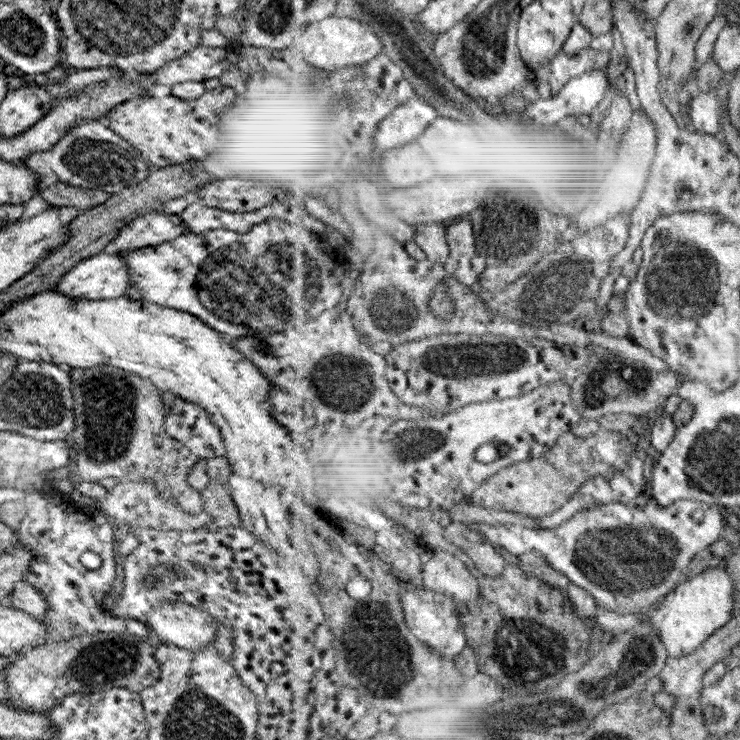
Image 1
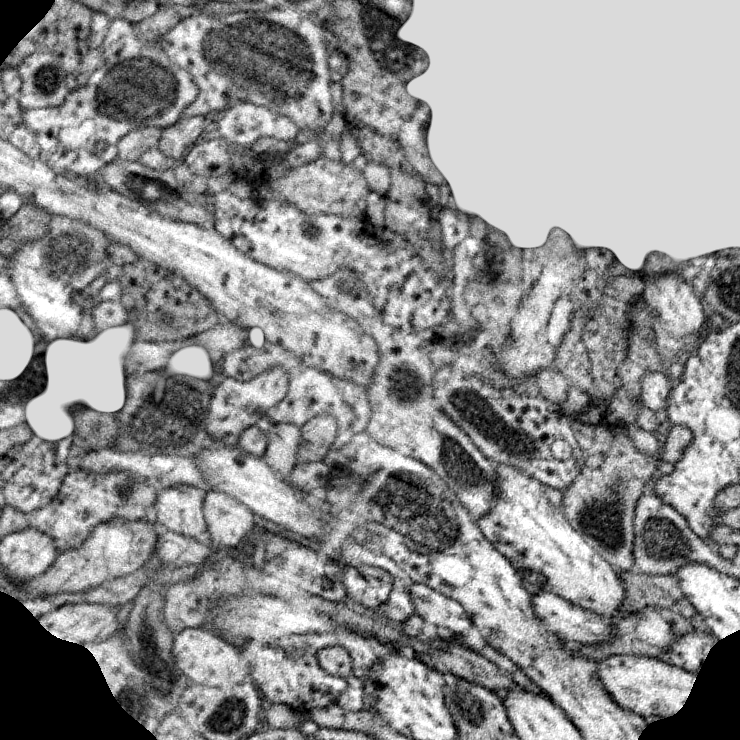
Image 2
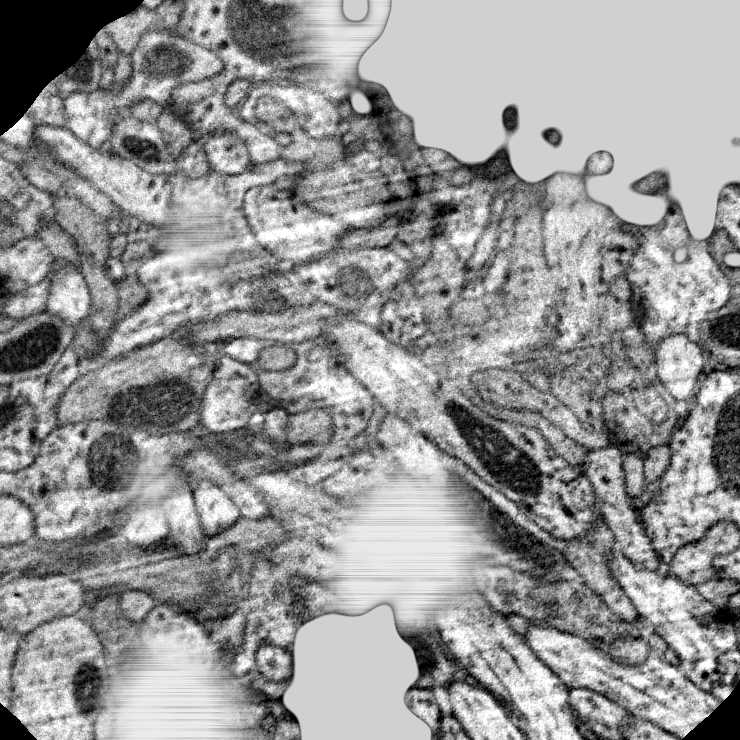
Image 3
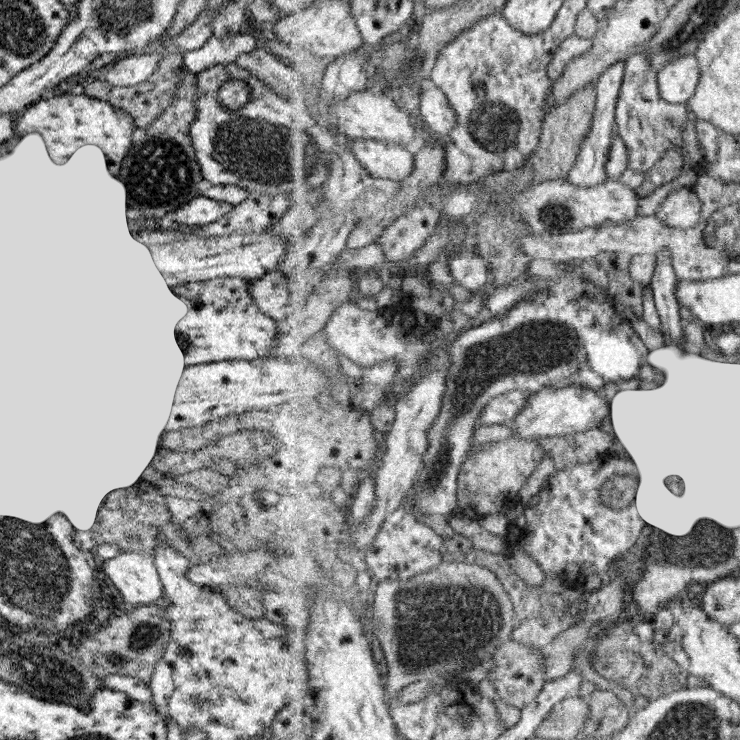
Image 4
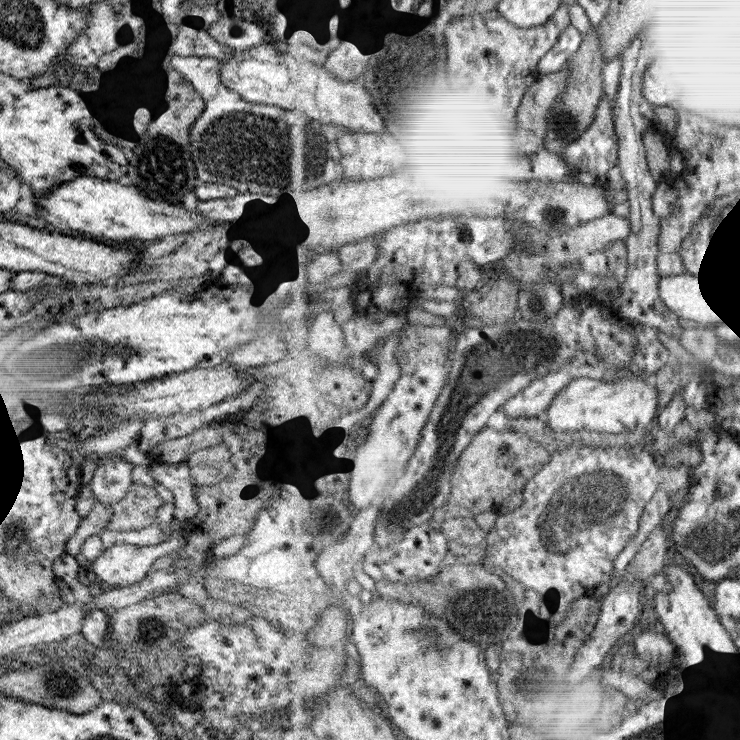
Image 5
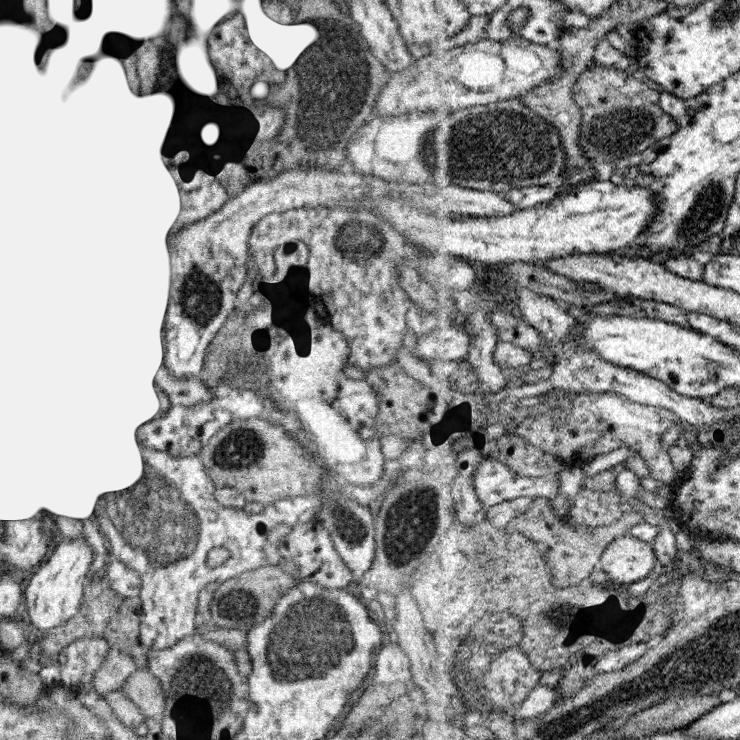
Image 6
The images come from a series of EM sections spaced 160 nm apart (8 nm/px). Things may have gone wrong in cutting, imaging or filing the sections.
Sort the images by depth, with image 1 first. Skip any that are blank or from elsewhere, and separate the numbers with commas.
1, 2, 3, 4, 5, 6

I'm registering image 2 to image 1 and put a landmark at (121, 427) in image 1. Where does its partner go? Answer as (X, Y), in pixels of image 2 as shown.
(604, 473)

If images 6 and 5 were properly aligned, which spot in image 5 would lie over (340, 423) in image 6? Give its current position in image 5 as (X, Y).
(399, 423)

